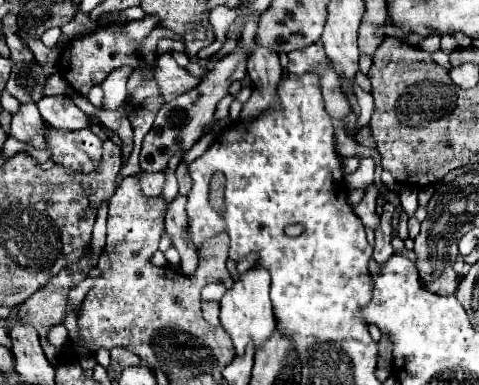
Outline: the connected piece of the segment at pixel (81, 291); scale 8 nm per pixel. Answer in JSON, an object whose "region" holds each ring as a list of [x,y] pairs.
{"region":[[[86,277],[86,281],[84,281],[82,285],[76,285],[76,289],[70,291],[70,303],[74,305],[76,299],[78,299],[78,301],[84,301],[84,297],[86,297],[88,291],[92,289],[92,285],[94,285],[94,277]]]}

